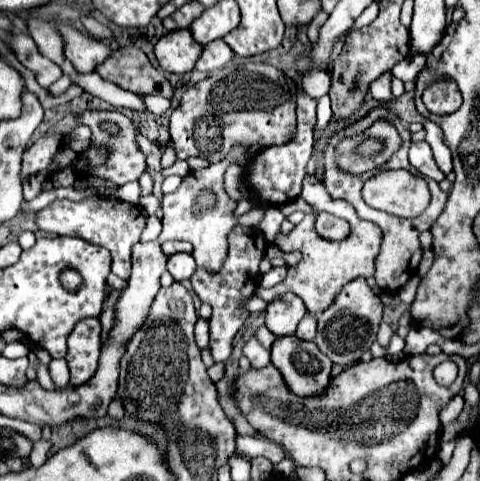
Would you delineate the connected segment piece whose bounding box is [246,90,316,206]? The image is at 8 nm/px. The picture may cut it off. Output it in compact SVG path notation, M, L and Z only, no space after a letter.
M298 90L298 130L290 144L264 148L250 164L246 172L246 184L252 188L254 196L266 206L280 206L288 200L294 200L300 194L302 180L306 176L306 164L312 156L314 144L314 124L316 124L316 100Z

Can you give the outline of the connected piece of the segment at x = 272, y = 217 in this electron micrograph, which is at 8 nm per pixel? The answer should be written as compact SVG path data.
M270 208L270 212L264 214L262 222L258 224L258 228L262 230L262 234L266 236L268 244L274 244L278 232L280 232L280 224L284 222L284 214L278 208Z

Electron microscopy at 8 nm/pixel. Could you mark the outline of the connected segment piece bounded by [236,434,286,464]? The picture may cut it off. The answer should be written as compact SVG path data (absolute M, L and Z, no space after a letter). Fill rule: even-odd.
M237 434L236 446L237 451L244 452L244 454L248 454L252 458L264 456L264 458L272 460L272 464L278 464L286 456L284 448L278 442L272 442L268 438L255 438L249 435Z

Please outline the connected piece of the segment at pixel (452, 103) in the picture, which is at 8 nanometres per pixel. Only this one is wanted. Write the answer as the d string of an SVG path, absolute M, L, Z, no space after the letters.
M452 78L432 82L422 94L426 108L434 114L448 114L448 110L460 108L460 98L460 90Z

